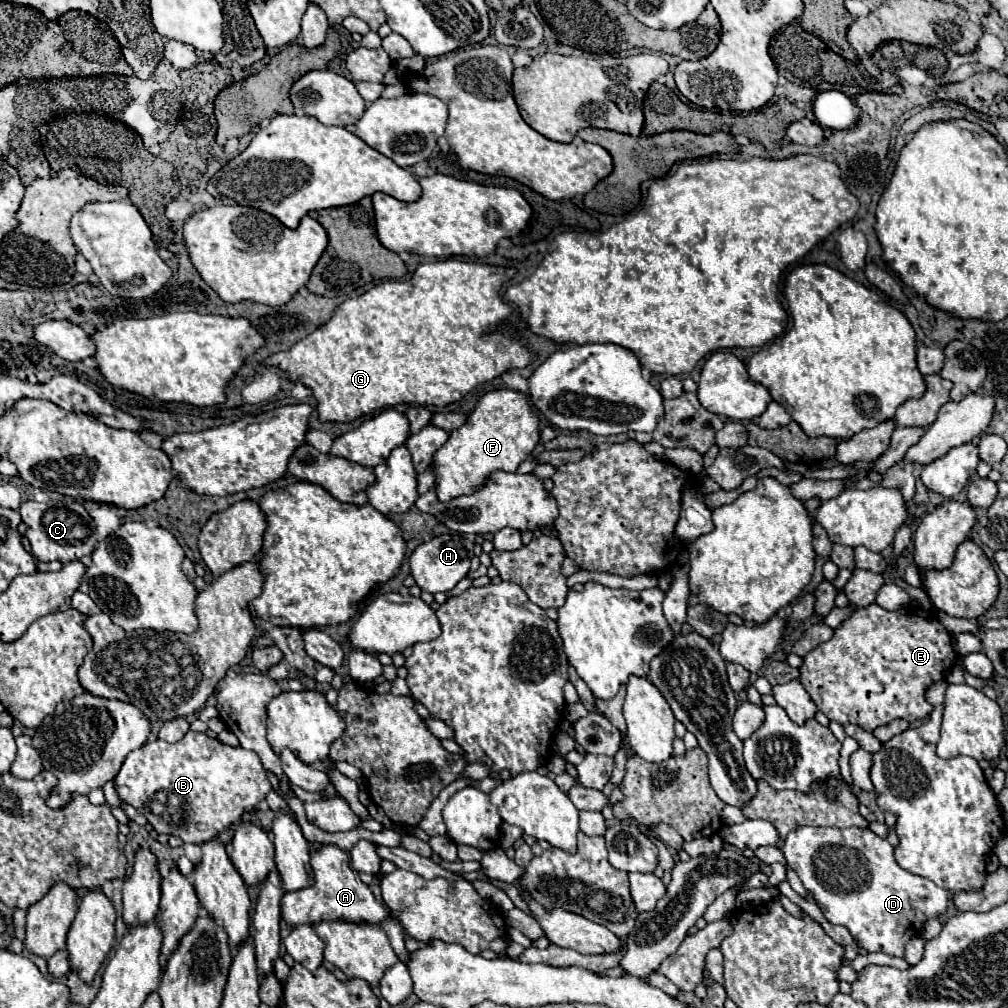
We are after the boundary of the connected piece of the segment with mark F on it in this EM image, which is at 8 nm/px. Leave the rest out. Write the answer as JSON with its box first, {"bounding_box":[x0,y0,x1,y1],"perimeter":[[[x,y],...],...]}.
{"bounding_box":[433,388,539,502],"perimeter":[[[501,388],[487,392],[475,404],[465,424],[451,430],[447,442],[433,454],[435,492],[441,502],[471,494],[481,488],[495,470],[517,472],[519,464],[531,456],[539,444],[539,418],[531,410],[525,394]]]}

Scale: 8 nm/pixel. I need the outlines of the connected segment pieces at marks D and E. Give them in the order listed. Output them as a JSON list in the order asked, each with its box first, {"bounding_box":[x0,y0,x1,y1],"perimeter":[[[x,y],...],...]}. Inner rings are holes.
[{"bounding_box":[781,826,949,958],"perimeter":[[[803,826],[795,828],[795,832],[789,832],[781,850],[787,858],[787,866],[797,872],[823,916],[831,924],[845,926],[853,934],[857,946],[865,948],[867,952],[885,952],[903,958],[905,944],[913,936],[921,934],[925,922],[947,912],[949,892],[923,876],[903,870],[893,858],[893,846],[885,838],[873,834],[869,828]]]},{"bounding_box":[799,602,959,732],"perimeter":[[[873,602],[857,608],[835,628],[831,640],[803,656],[799,682],[811,694],[817,708],[843,726],[857,724],[873,732],[895,718],[907,722],[923,720],[933,712],[925,692],[929,686],[945,680],[947,666],[951,668],[959,662],[951,642],[935,612],[911,604],[889,612]],[[883,614],[901,614],[901,626]]]}]

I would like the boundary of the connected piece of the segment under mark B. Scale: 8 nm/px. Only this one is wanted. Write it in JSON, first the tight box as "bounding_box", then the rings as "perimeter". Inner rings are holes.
{"bounding_box":[113,730,273,844],"perimeter":[[[191,730],[185,734],[183,740],[175,744],[155,740],[129,752],[113,782],[121,800],[143,812],[143,816],[149,820],[149,824],[157,834],[177,836],[183,842],[191,844],[209,842],[217,834],[227,830],[231,824],[237,824],[243,818],[243,814],[253,814],[273,788],[267,778],[267,770],[263,768],[255,752],[245,750],[241,746],[237,748],[227,746],[217,738],[209,738],[203,732],[191,732]]]}

